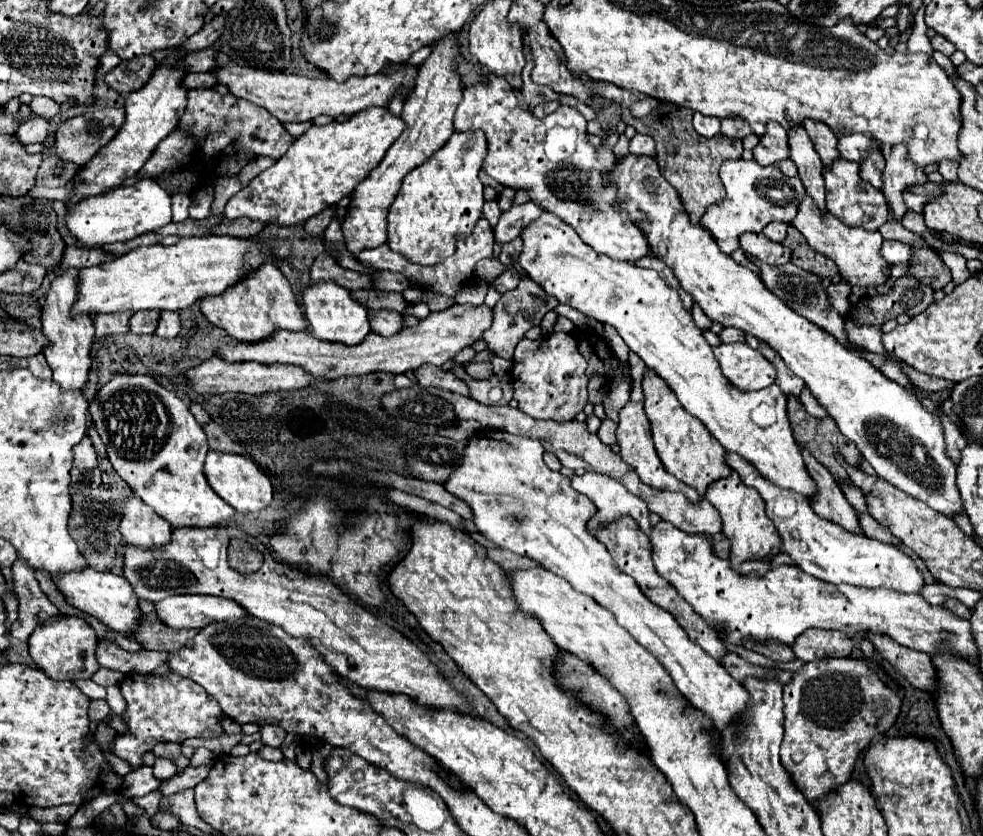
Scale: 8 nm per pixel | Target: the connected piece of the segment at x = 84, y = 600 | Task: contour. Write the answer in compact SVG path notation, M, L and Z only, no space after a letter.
M86 567L82 571L70 571L60 575L60 579L56 579L56 589L64 597L64 601L74 609L96 617L98 621L126 637L132 637L132 631L140 619L140 611L138 599L136 595L132 595L132 587L128 587L128 581L122 575L100 573L92 567Z

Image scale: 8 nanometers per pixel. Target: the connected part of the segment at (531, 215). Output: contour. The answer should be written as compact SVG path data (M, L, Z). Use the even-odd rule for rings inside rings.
M532 201L524 205L512 205L506 213L500 215L498 225L494 227L494 241L496 243L508 243L520 235L520 227L526 227L540 215L540 207L534 207Z

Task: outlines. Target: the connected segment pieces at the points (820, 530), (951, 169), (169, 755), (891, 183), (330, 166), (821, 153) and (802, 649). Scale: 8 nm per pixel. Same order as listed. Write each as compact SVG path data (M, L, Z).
M728 453L724 455L724 461L730 469L734 469L742 483L748 487L754 487L764 503L766 503L766 515L770 521L776 525L780 539L782 539L782 549L788 553L796 565L806 571L808 575L814 575L822 581L828 583L848 583L856 587L888 587L900 593L918 593L924 587L924 579L920 571L916 569L914 561L904 555L900 549L888 543L880 543L876 539L870 539L860 533L850 533L842 529L840 525L822 519L816 515L808 503L806 497L802 497L796 491L790 489L780 489L774 487L768 479L764 479L756 467L740 457L738 453Z
M942 161L940 163L940 167L938 167L938 171L942 173L942 177L946 179L946 181L958 181L958 177L956 177L956 169L958 169L958 161Z
M160 742L154 746L154 755L172 760L177 766L177 771L181 772L190 764L190 760L181 752L180 743L165 743Z
M906 143L894 145L890 151L890 157L886 159L886 167L884 167L884 195L886 195L886 199L890 199L890 207L892 207L896 219L902 219L902 215L908 211L902 201L902 191L908 185L926 183L926 181L928 181L928 177L926 177L924 169L916 167L908 159Z
M368 107L360 111L360 115L354 115L342 123L334 121L324 127L314 125L292 143L284 157L254 177L248 187L240 189L226 203L224 217L248 217L280 225L304 223L350 195L354 187L364 181L374 167L378 167L390 145L402 135L404 129L406 123L402 117L392 115L386 107Z
M804 119L802 127L808 131L808 135L814 143L814 149L816 149L818 157L822 159L822 163L826 167L832 165L832 161L840 155L836 151L836 135L832 133L832 129L820 121L814 121L814 119Z
M808 629L796 637L792 651L796 659L810 663L826 657L848 657L852 653L852 641L842 631L820 631Z

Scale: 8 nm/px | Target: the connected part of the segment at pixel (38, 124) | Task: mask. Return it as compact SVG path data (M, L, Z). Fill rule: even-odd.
M42 117L28 119L24 125L20 125L20 129L16 131L16 137L22 145L44 143L48 137L48 119L42 119Z

